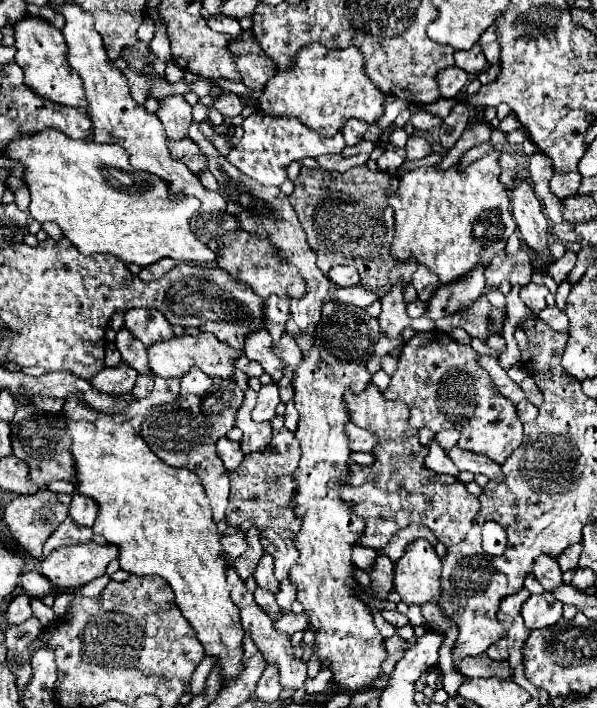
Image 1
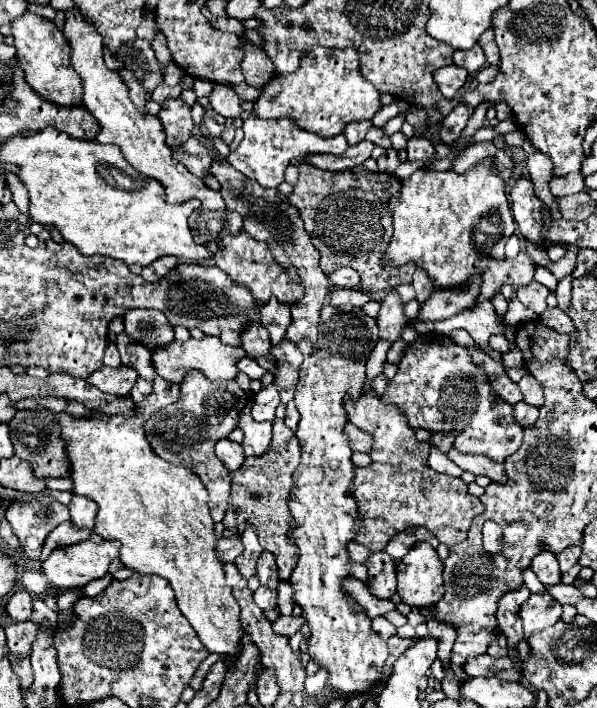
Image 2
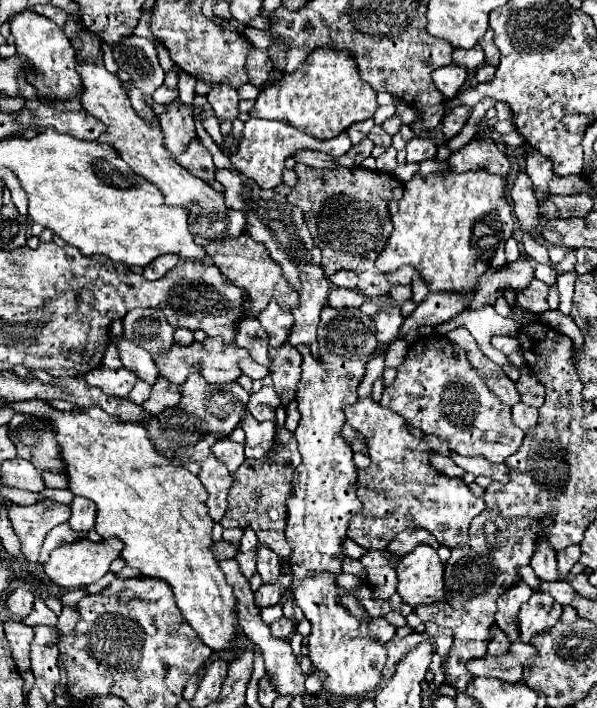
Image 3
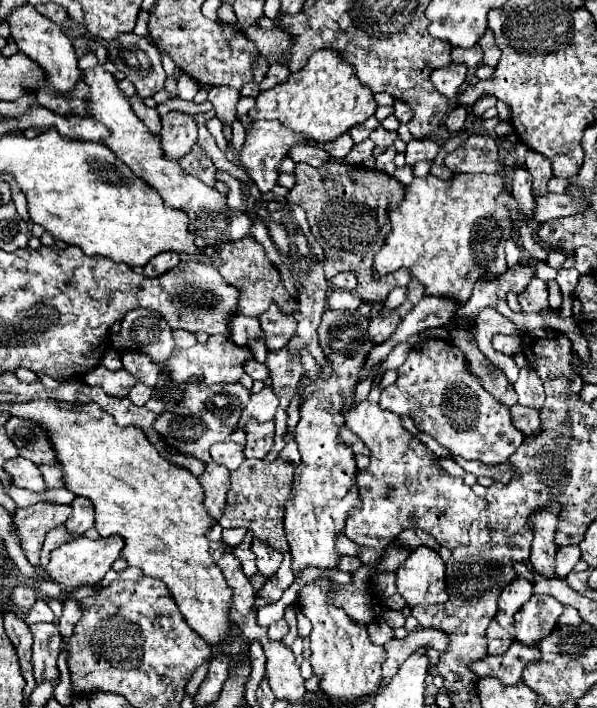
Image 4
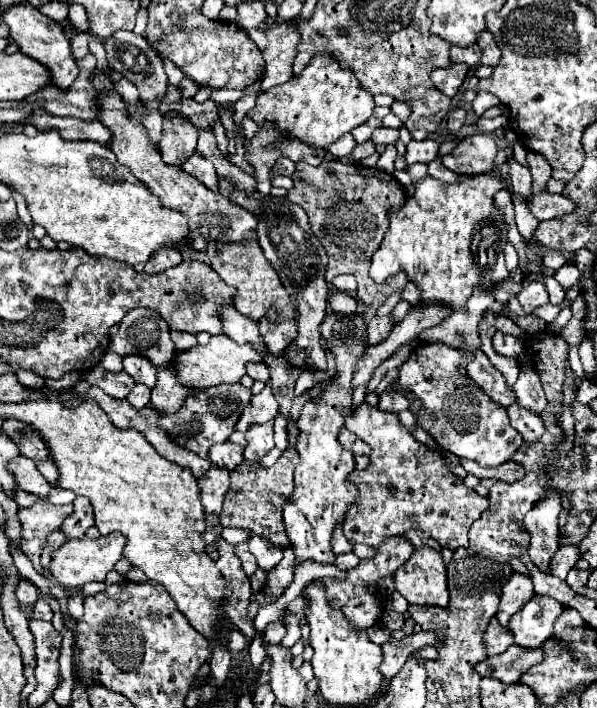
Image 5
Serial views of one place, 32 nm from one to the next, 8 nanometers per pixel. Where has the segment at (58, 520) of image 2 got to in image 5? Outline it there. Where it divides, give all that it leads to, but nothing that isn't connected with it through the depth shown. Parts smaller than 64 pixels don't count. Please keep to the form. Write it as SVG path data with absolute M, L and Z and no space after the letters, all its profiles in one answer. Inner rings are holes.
M36 502L30 508L22 508L18 512L22 524L22 552L32 560L39 574L43 572L40 564L42 548L46 546L48 536L60 528L60 524L72 514L70 506L54 506L50 502Z

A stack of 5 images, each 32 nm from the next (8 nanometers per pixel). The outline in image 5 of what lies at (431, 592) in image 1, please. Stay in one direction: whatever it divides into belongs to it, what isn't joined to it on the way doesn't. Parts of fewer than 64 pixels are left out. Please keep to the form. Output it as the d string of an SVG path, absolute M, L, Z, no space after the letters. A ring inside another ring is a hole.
M422 548L412 554L412 560L394 574L396 590L410 602L420 606L448 608L446 566L440 552Z

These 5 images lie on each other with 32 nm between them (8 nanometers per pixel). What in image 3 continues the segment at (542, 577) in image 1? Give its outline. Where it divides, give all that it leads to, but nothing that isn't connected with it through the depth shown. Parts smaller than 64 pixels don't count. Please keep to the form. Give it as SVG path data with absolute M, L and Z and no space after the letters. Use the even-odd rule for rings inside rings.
M548 514L548 516L540 518L538 524L542 526L542 532L536 538L536 552L530 560L530 566L534 568L534 572L540 580L558 580L558 576L556 576L556 552L548 542L548 530L552 528L554 518Z

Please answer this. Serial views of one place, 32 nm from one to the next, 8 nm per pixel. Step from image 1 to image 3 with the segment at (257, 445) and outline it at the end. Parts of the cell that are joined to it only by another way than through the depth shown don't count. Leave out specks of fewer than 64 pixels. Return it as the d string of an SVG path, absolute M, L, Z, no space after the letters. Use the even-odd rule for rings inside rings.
M246 416L240 426L246 432L246 442L244 442L246 458L266 456L274 446L274 436L276 436L274 422L258 422L252 420L252 416Z

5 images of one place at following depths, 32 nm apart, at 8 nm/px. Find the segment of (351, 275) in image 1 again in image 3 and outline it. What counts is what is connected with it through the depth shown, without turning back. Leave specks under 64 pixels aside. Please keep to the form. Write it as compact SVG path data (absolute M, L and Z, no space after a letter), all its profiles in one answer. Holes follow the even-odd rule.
M342 270L342 272L336 272L336 274L330 278L330 282L332 282L334 286L338 286L338 288L354 290L354 288L356 288L356 282L358 282L358 276L356 276L356 272L352 272L352 270Z

